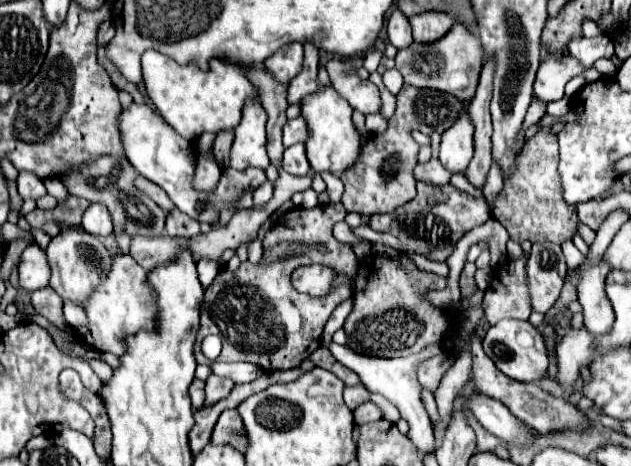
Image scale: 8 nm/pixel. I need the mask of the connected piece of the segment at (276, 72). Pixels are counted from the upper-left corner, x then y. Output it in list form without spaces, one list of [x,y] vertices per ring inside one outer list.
[[[290,43],[284,49],[280,49],[274,57],[274,63],[266,67],[266,71],[272,75],[282,85],[288,85],[292,77],[298,75],[302,69],[302,59],[304,59],[304,49],[302,43]]]

